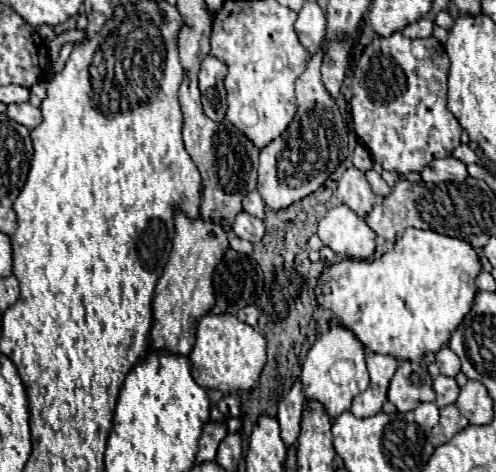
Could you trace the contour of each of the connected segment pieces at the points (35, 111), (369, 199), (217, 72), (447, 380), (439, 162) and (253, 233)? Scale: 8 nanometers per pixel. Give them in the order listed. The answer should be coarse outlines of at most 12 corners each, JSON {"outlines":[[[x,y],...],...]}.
{"outlines":[[[30,103],[8,105],[6,115],[28,129],[42,121],[38,107]],[[356,167],[338,181],[338,199],[360,217],[376,203]],[[208,55],[200,65],[204,113],[226,115],[226,65]],[[452,377],[434,379],[436,405],[456,403],[460,387]],[[454,157],[434,159],[422,169],[430,183],[464,181],[466,165]],[[242,211],[232,231],[240,239],[258,243],[264,237],[262,219]]]}

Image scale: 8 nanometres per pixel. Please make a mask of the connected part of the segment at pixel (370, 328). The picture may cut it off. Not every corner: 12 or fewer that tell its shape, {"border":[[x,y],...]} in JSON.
{"border":[[410,227],[380,259],[326,265],[318,307],[366,351],[438,353],[478,253]]}

